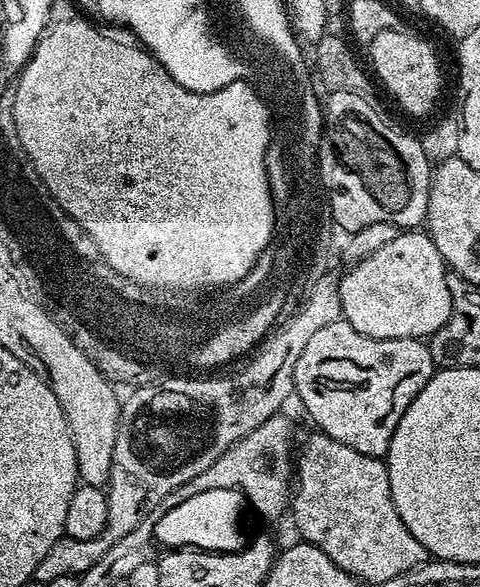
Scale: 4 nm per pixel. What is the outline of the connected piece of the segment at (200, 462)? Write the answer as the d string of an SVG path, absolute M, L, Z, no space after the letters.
M337 275L320 277L311 286L310 293L308 291L305 293L297 312L287 315L273 331L263 337L246 361L251 360L239 372L234 372L231 376L210 374L207 375L210 376L207 380L185 380L182 376L176 377L175 380L163 379L161 383L147 383L145 386L135 387L133 389L135 392L127 400L125 397L121 401L116 446L112 450L110 478L105 485L108 522L103 532L91 539L92 543L116 546L116 542L135 530L136 526L140 526L150 514L156 512L165 495L177 487L184 486L186 482L191 482L198 474L204 473L204 470L212 466L234 443L240 442L250 431L256 430L266 420L283 411L286 399L295 395L296 362L300 362L304 346L308 346L316 330L343 319L338 282Z

